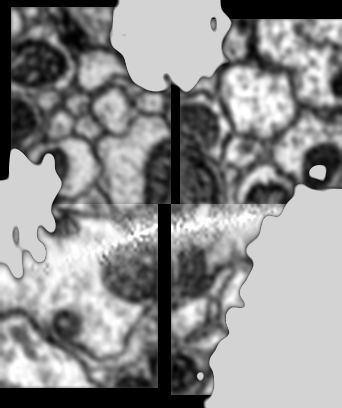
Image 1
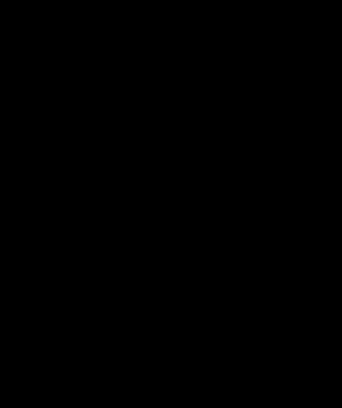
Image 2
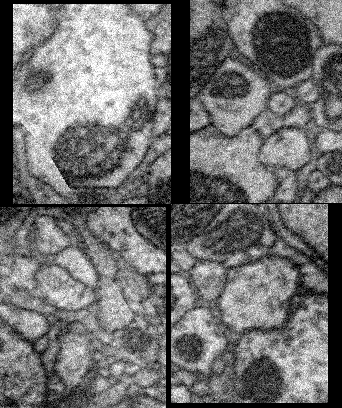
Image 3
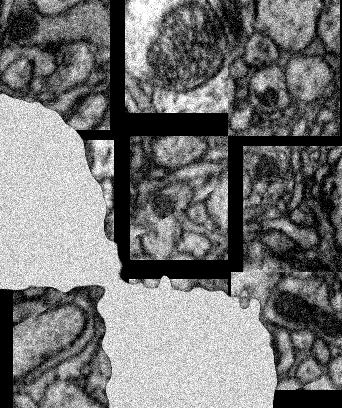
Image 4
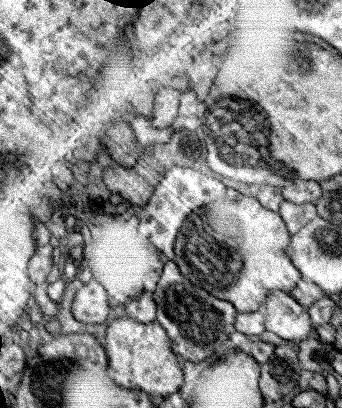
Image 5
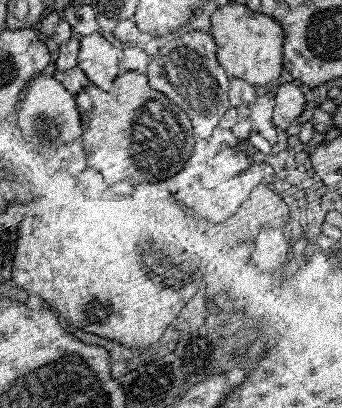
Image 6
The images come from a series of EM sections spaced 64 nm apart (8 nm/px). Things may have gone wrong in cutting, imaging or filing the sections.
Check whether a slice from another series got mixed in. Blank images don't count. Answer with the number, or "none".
none

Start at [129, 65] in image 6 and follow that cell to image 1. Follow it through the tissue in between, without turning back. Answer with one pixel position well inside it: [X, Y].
[148, 102]

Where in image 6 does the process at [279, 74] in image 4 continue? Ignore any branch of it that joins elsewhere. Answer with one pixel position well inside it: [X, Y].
[262, 110]

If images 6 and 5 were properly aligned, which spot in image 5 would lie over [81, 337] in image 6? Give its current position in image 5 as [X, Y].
[309, 33]

